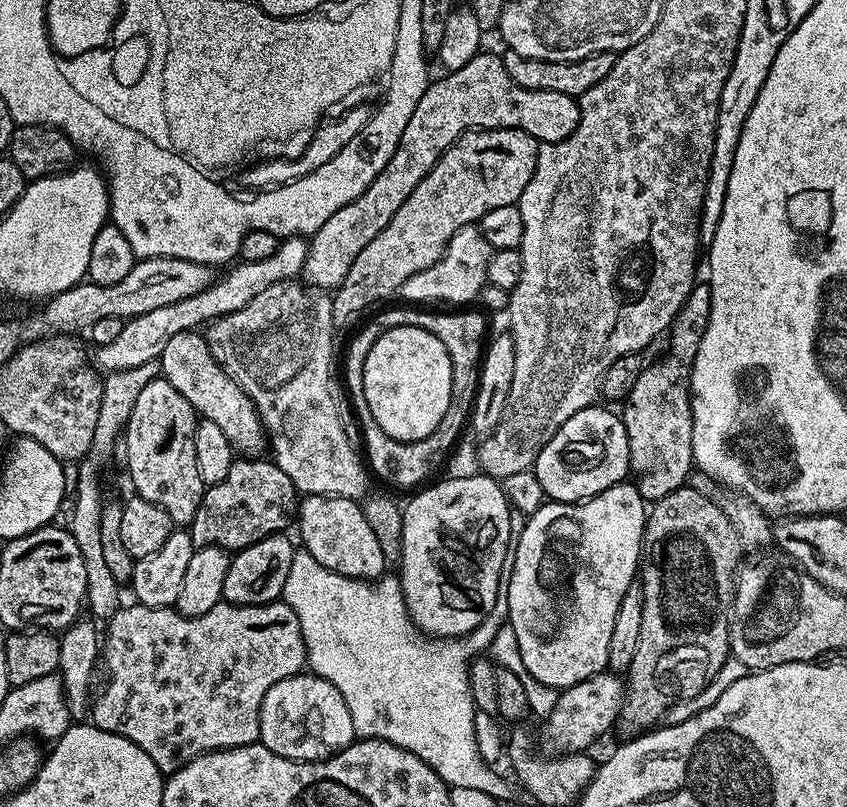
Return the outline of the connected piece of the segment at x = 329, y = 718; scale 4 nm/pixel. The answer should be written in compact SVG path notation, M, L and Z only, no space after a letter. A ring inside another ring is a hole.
M301 674L282 678L266 690L266 698L262 698L262 710L260 711L260 738L259 743L265 744L274 754L291 760L325 760L327 756L333 756L357 739L354 730L354 722L350 718L350 710L346 710L346 701L342 694L334 690L326 678L315 674Z

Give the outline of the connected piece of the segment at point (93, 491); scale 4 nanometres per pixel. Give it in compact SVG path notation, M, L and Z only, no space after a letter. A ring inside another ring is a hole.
M155 363L134 366L130 370L112 372L103 377L104 393L102 394L102 410L98 414L98 430L94 430L92 450L79 461L80 477L76 480L76 501L72 504L72 524L70 531L74 542L78 542L78 550L82 550L82 562L86 562L86 608L91 619L106 622L122 606L120 588L122 582L110 574L104 561L102 551L102 510L105 503L100 500L100 467L104 459L118 444L125 431L130 414L134 410L134 402L138 402L138 394L146 386L146 382L157 379L158 368Z

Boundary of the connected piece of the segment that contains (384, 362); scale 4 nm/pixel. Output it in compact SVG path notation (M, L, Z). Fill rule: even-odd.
M393 324L377 338L374 342L374 346L370 346L370 350L364 353L362 386L364 387L363 407L370 414L374 414L374 422L378 422L378 426L382 426L382 430L386 430L386 434L390 438L401 440L402 442L421 440L422 438L426 438L426 434L434 434L438 422L442 422L442 418L446 418L446 406L450 406L450 394L452 393L452 367L450 366L450 354L446 354L446 346L442 346L442 342L438 338L434 338L434 334L430 334L430 330L419 328L413 324Z

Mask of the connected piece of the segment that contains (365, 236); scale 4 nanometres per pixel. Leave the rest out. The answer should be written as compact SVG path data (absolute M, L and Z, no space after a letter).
M488 50L466 62L462 70L441 77L441 80L433 79L429 83L414 114L410 114L410 122L406 122L406 130L402 130L402 142L398 150L394 150L394 158L386 162L386 170L370 182L361 196L342 206L338 214L333 214L310 237L302 276L311 287L325 290L340 287L346 274L350 274L350 266L354 266L354 258L378 238L386 222L394 218L398 206L414 194L414 186L430 174L438 158L442 158L464 132L478 128L517 128L541 144L553 144L570 138L580 121L577 97L546 90L526 90L513 84L510 74L506 74L503 55L495 56Z

